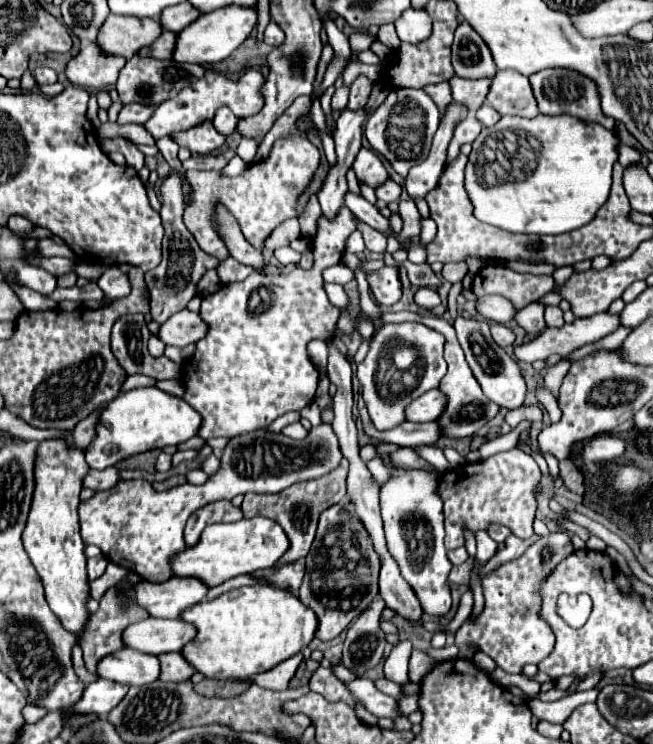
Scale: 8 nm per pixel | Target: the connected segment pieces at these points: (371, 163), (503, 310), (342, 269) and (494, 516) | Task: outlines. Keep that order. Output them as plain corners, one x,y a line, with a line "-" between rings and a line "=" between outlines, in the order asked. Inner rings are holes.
361,147
359,153
357,153
357,157
355,157
353,169
355,169
357,181
365,183
365,185
369,185
373,189
381,187
389,179
389,173
387,173
381,157
373,149
=
485,295
485,297
477,297
475,301
475,309
481,317
497,321
497,323
507,323
515,317
515,311
511,307
511,303
501,297
501,295
=
345,265
329,267
329,269
325,269
325,275
323,275
325,281
351,281
353,277
355,277
353,271
349,267
345,267
=
509,449
505,453
497,453
479,463
467,463
463,467
451,469
441,477
441,497
445,497
445,547
455,549
465,545
463,527
471,531
487,529
491,523
501,523
511,529
511,533
519,539
529,539
533,535
533,519
537,509
537,499
533,495
535,485
541,481
541,471
535,459
519,449

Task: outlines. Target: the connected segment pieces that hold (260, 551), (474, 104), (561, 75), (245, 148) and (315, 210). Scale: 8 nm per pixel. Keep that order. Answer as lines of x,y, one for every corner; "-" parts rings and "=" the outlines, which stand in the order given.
253,517
253,519
239,519
235,523
217,523
209,525
203,531
197,547
189,547
181,555
173,557
173,573
177,577
195,575
197,579
205,579
209,587
215,587
231,577
273,567
285,555
287,549
289,549
287,533
273,519
=
453,75
449,81
449,87
451,87
451,93
453,93
453,99
461,105
465,105
471,113
475,113
483,103
485,103
485,97
489,93
489,85
491,85
491,79
477,79
477,81
465,81
457,75
=
543,69
539,73
533,73
529,77
535,99
539,103
539,111
545,115
573,115
579,117
583,121
591,121
591,123
599,123
605,129
613,129
615,119
603,115
601,105
599,105
599,91
593,79
571,71
571,69
=
241,139
239,143
239,149
237,149
237,155
243,159
243,161
251,161
257,153
257,143
253,143
253,139
=
311,195
303,215
299,215
299,223
301,223
301,233
303,237
307,239
313,239
315,233
317,233
317,221
321,217
321,209
319,209
319,203
317,203
317,197

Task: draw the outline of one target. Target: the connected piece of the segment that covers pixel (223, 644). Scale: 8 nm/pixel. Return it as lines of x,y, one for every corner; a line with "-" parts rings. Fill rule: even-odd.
267,585
239,587
213,601
197,603
181,615
197,627
197,637
183,649
185,659
211,679
253,677
307,647
317,631
317,615
291,591

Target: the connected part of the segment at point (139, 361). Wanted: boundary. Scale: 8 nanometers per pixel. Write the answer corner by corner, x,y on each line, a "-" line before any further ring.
143,315
117,319
111,335
111,349
127,375
149,375
155,379
179,379
183,367
167,357
151,357
147,351
149,329

